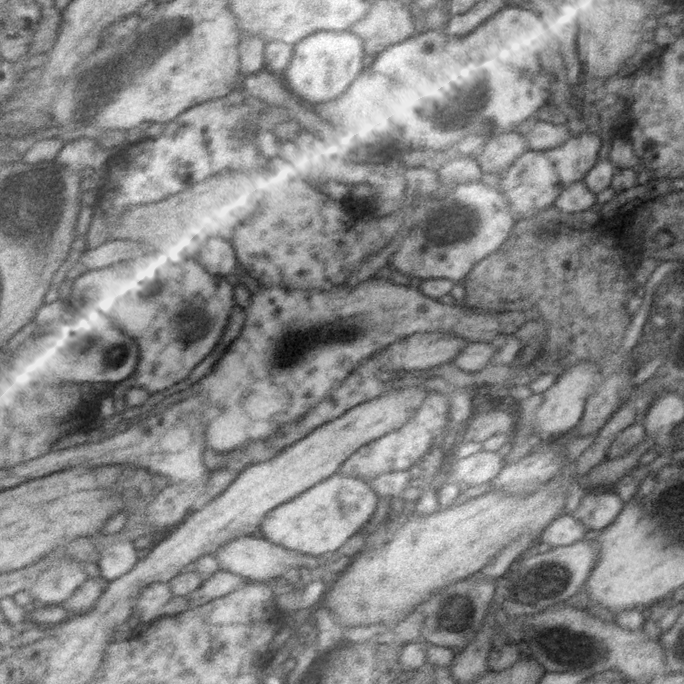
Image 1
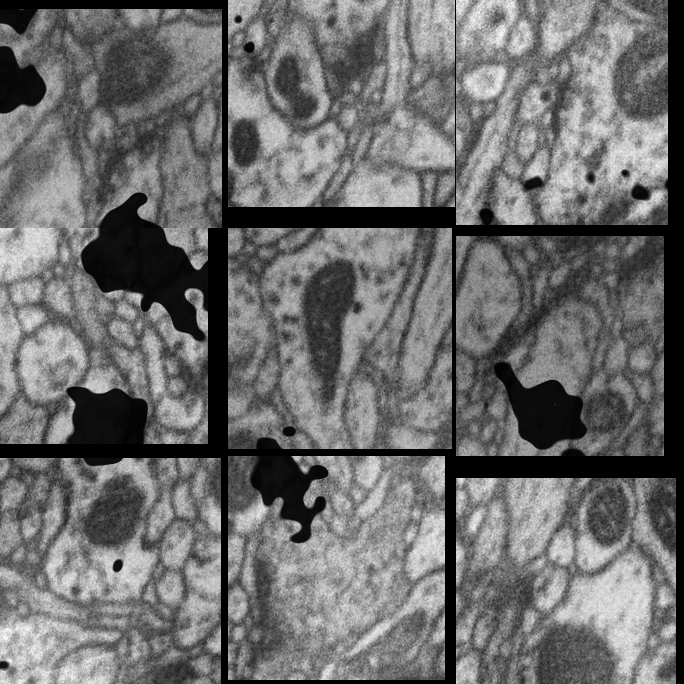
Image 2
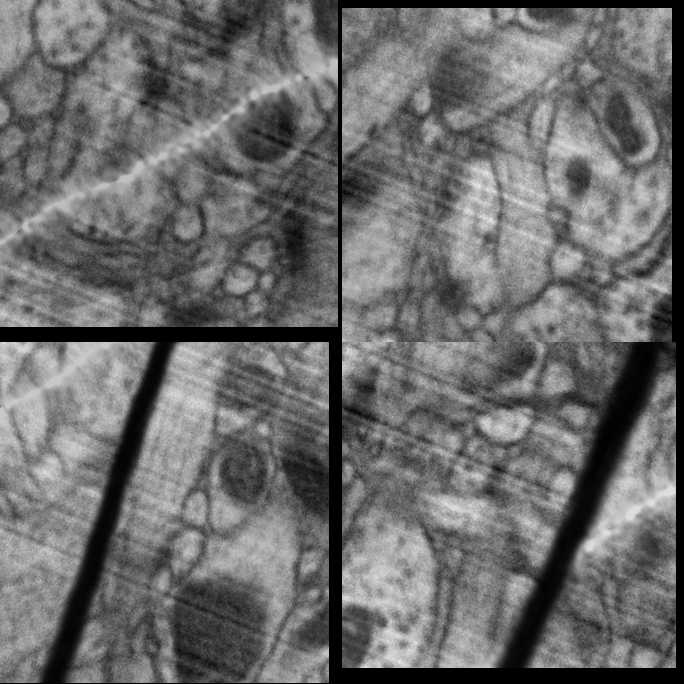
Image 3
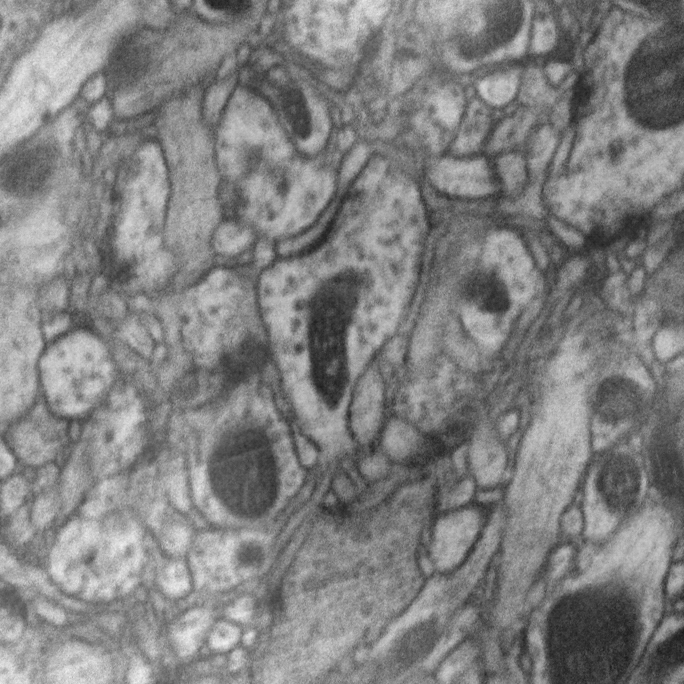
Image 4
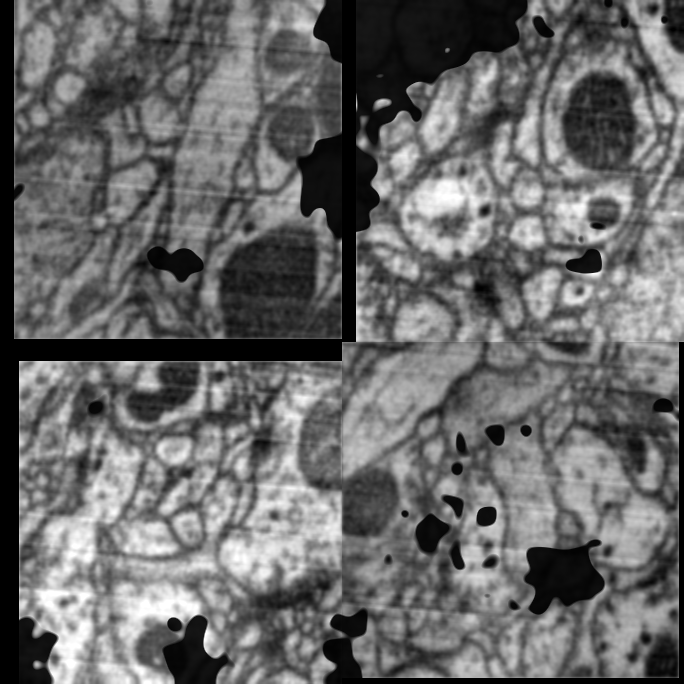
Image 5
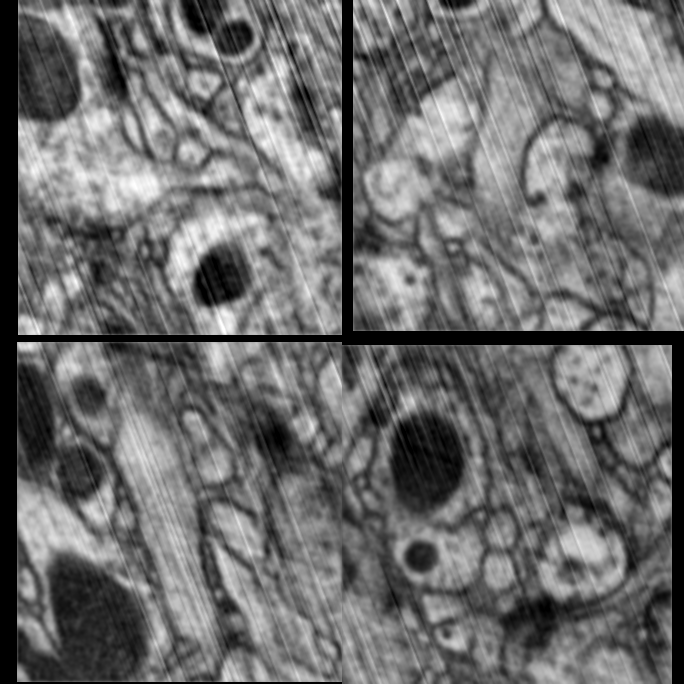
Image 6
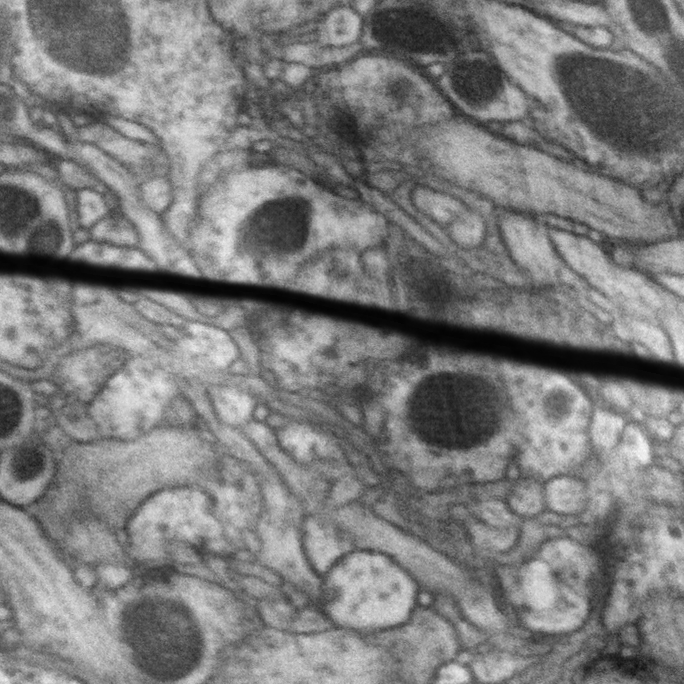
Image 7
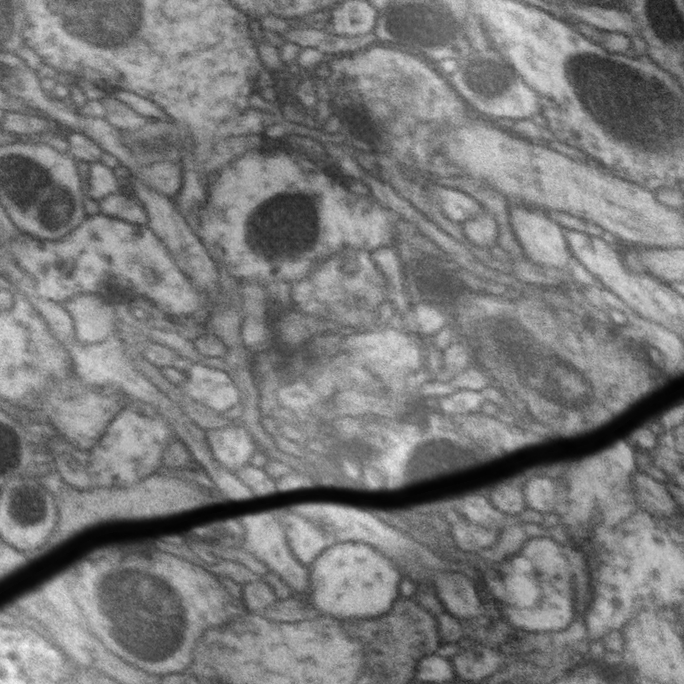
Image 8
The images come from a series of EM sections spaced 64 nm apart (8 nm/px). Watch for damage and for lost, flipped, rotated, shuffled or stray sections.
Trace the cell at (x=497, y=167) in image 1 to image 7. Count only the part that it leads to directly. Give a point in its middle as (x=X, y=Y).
(x=529, y=499)

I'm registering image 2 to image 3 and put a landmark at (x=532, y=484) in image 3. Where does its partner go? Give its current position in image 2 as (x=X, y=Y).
(x=503, y=140)

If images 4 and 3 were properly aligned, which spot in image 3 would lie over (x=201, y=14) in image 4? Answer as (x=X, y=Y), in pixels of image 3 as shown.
(x=526, y=28)

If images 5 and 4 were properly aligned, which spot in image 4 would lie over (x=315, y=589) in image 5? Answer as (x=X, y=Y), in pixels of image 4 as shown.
(x=638, y=229)

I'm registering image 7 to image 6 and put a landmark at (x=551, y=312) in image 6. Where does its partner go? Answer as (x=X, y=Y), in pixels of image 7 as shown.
(x=322, y=524)

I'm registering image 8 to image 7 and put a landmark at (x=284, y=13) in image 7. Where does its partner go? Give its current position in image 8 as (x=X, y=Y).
(x=300, y=0)

